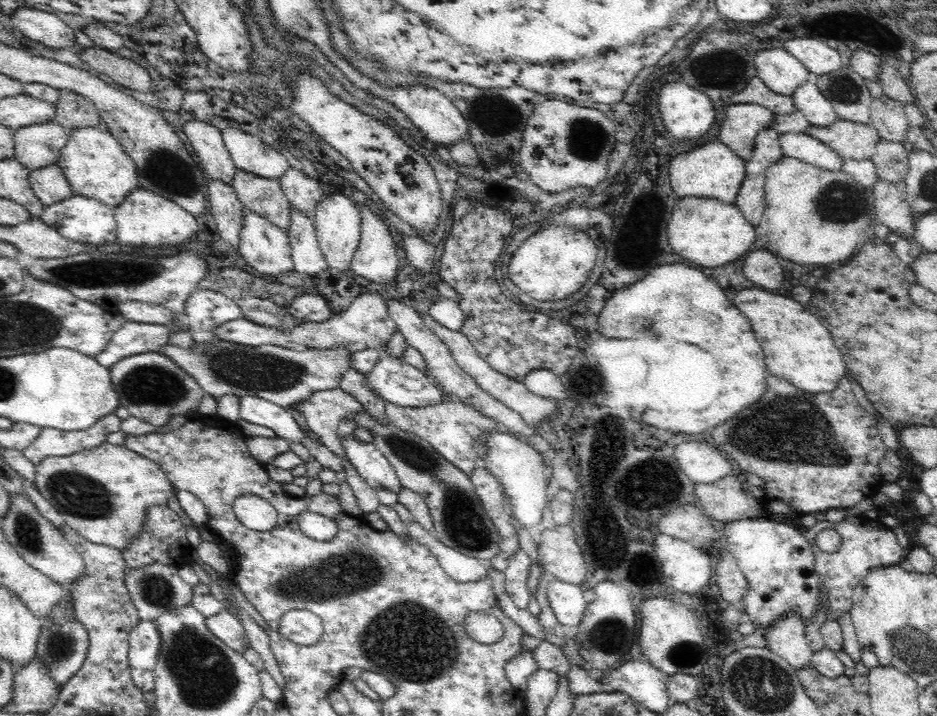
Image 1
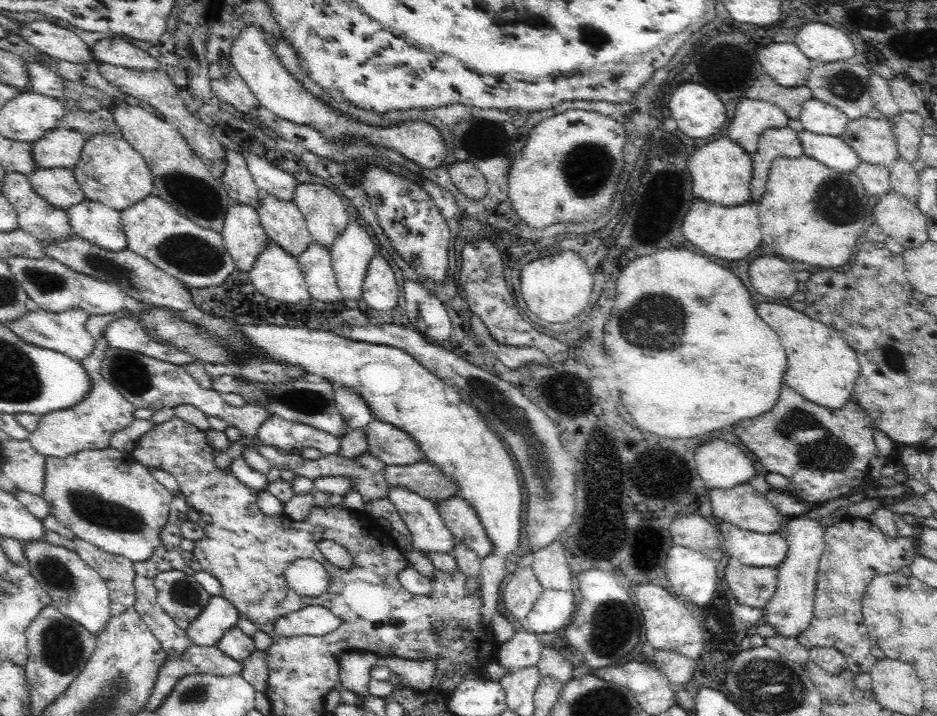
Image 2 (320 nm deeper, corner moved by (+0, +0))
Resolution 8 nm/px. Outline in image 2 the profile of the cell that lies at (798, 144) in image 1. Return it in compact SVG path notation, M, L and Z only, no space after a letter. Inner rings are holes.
M808 131L797 133L804 155L825 164L839 173L852 173L861 163L856 151L842 138L814 134Z

